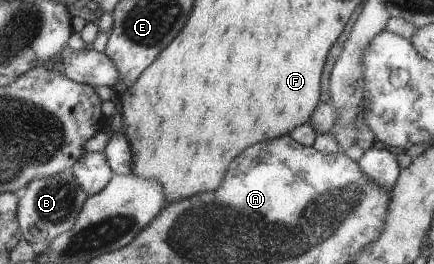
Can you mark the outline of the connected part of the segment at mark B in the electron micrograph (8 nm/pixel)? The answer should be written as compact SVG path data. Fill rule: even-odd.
M65 168L64 172L53 176L41 176L31 180L19 195L16 213L23 239L37 248L47 246L57 236L73 228L87 198L85 190L75 180L72 168Z

